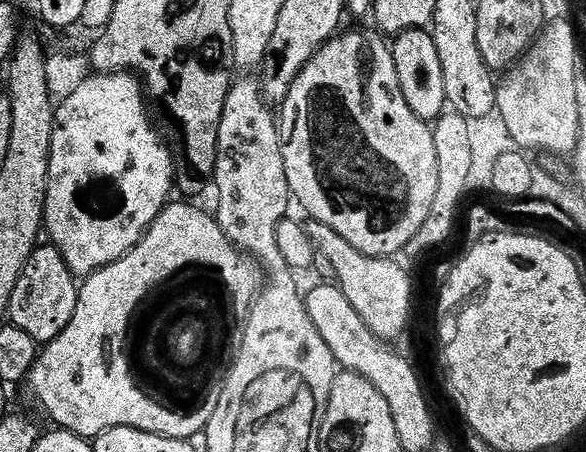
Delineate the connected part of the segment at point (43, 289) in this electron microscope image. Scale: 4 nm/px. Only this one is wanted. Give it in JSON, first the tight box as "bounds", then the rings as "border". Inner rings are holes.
{"bounds":[7,246,78,346],"border":[[[37,246],[14,286],[14,294],[8,303],[7,319],[11,327],[26,330],[26,334],[30,334],[37,345],[45,346],[58,338],[70,324],[75,306],[78,305],[78,296],[77,277],[66,266],[60,251],[51,246]]]}

